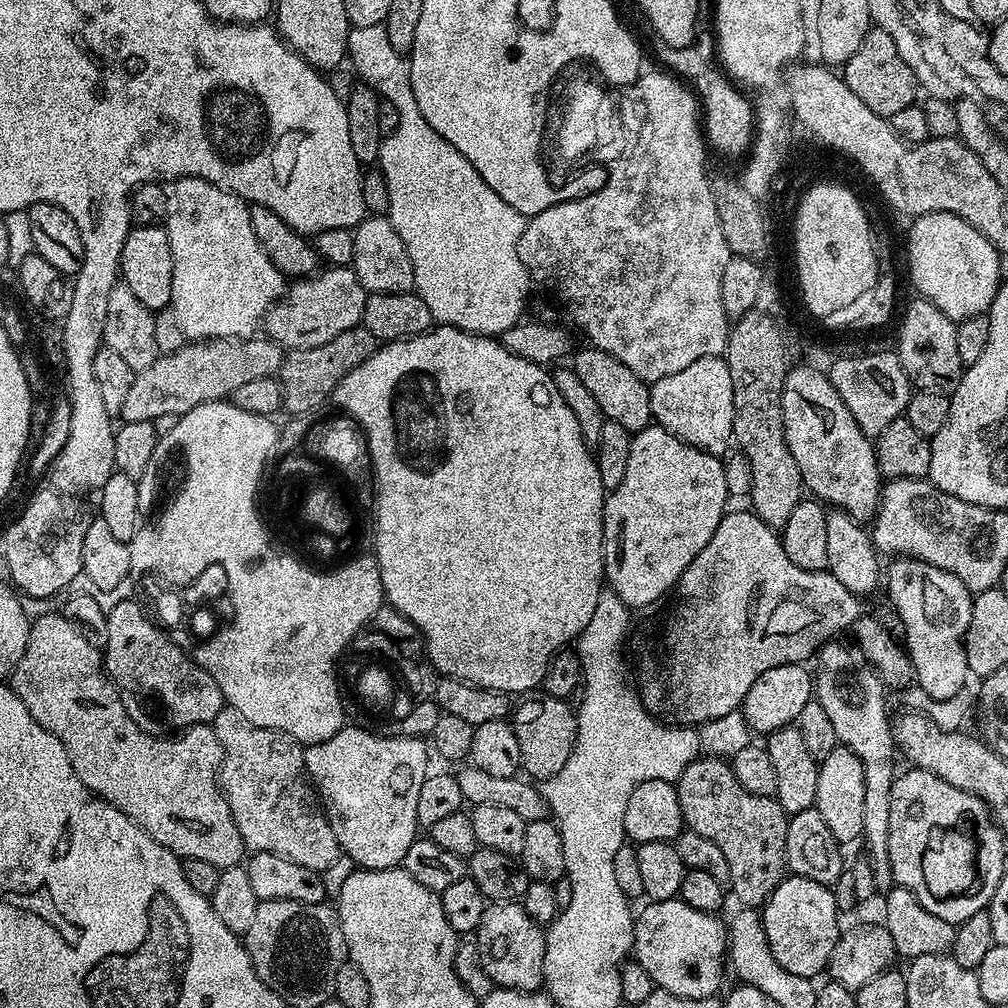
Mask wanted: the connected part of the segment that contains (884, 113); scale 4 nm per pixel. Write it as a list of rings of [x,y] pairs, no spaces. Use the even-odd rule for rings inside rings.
[[[875,26],[869,28],[858,50],[854,50],[854,54],[843,64],[842,78],[846,86],[854,90],[854,94],[858,94],[858,98],[862,98],[862,102],[866,102],[870,110],[874,110],[874,114],[885,118],[898,114],[898,110],[906,110],[906,106],[916,104],[918,100],[914,70],[910,70],[910,66],[902,62],[902,54],[898,54],[894,38],[890,38],[886,30]]]

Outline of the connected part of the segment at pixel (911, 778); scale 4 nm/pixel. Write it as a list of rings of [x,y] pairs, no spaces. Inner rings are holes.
[[[912,766],[909,772],[901,771],[890,790],[890,866],[892,879],[899,887],[910,890],[930,914],[946,918],[957,925],[974,918],[974,914],[987,909],[998,882],[1006,874],[1004,868],[1004,844],[1006,838],[992,819],[988,805],[958,786],[950,786],[942,778],[926,770]]]

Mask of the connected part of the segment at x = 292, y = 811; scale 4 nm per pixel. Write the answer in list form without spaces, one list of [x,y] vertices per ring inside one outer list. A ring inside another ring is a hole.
[[[227,706],[214,718],[211,728],[224,751],[224,761],[220,763],[219,782],[226,802],[230,806],[230,814],[234,814],[234,826],[238,826],[238,834],[242,834],[242,842],[249,853],[269,852],[282,858],[290,858],[290,862],[298,862],[298,866],[306,866],[306,870],[314,870],[323,874],[333,862],[341,859],[340,843],[334,838],[334,830],[328,821],[328,815],[317,797],[315,787],[310,783],[304,771],[304,748],[290,734],[279,732],[277,728],[254,726],[238,710]]]

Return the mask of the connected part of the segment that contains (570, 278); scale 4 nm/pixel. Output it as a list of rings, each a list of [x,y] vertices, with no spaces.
[[[659,70],[660,72],[648,72],[645,71],[641,75],[640,79],[636,81],[634,85],[634,91],[640,95],[640,100],[644,103],[644,125],[640,128],[640,137],[636,140],[636,145],[632,148],[631,160],[625,162],[624,166],[609,167],[608,169],[608,181],[606,186],[602,186],[602,190],[598,190],[594,194],[589,196],[583,196],[577,200],[571,200],[570,202],[562,202],[561,204],[555,204],[550,206],[550,210],[542,210],[542,214],[531,217],[525,223],[522,230],[522,238],[518,242],[518,258],[522,262],[522,266],[529,274],[529,277],[533,281],[536,280],[540,284],[545,284],[546,287],[552,288],[552,292],[558,299],[564,303],[566,311],[572,315],[572,320],[581,328],[582,331],[588,335],[587,343],[594,348],[601,348],[606,354],[610,354],[614,358],[618,358],[618,362],[622,362],[622,366],[630,366],[630,370],[634,370],[634,374],[638,374],[638,378],[642,378],[647,385],[652,385],[654,382],[658,382],[658,378],[667,378],[670,374],[678,374],[678,370],[684,369],[686,366],[690,366],[690,362],[698,362],[698,358],[706,358],[707,356],[723,357],[728,347],[728,333],[730,331],[730,321],[726,310],[722,310],[722,274],[726,271],[726,262],[731,258],[732,251],[728,249],[728,243],[726,238],[722,234],[722,226],[720,225],[720,219],[718,218],[718,210],[714,206],[714,194],[712,193],[712,186],[710,183],[710,171],[704,165],[704,148],[706,152],[706,136],[702,131],[702,116],[698,111],[698,100],[695,95],[675,75],[669,74],[667,71]]]

